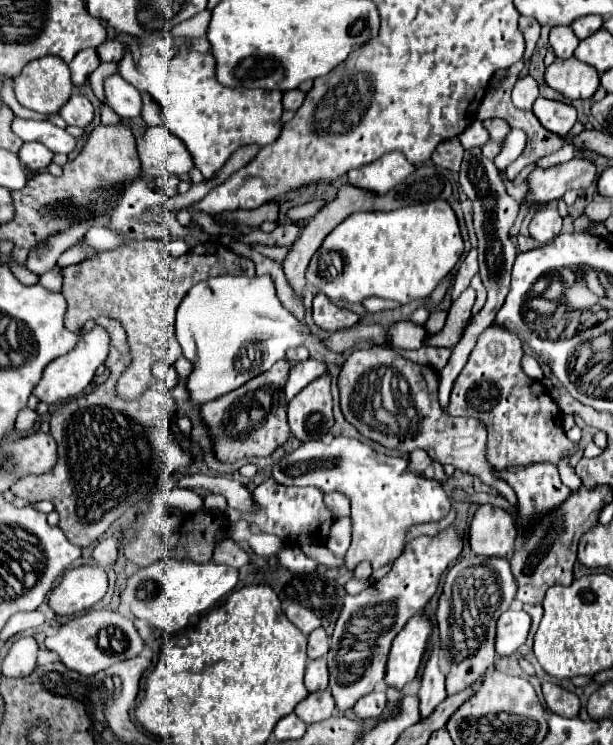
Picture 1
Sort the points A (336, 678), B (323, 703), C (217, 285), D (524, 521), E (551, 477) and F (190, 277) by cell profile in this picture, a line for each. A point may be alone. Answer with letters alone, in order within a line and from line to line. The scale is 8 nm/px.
A
B
C
D E
F

